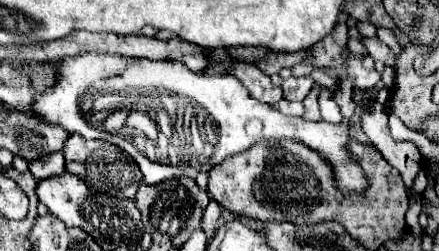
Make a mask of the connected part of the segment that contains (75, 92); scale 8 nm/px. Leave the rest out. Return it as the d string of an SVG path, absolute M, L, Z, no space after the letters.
M106 52L68 56L56 64L56 82L34 96L30 110L50 126L64 126L86 140L100 138L120 146L140 166L146 184L174 176L196 178L224 158L268 138L296 138L316 150L332 164L342 192L360 192L368 184L362 168L346 152L348 122L306 122L284 116L270 104L254 100L238 78L198 76L182 62L154 62Z

